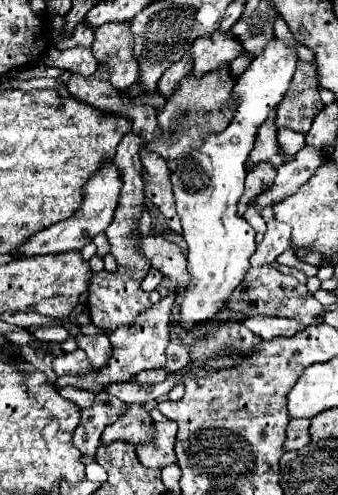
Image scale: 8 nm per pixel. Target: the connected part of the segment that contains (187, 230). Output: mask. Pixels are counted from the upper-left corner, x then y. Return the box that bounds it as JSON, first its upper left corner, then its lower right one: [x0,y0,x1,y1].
[172,40,298,328]

